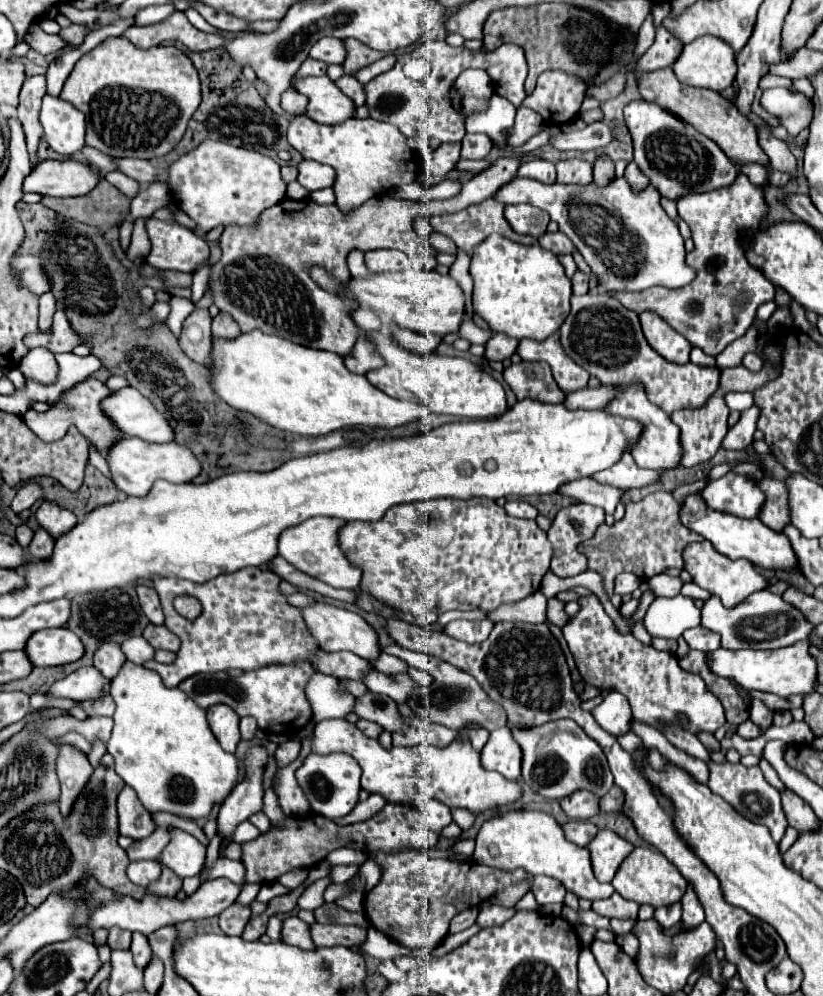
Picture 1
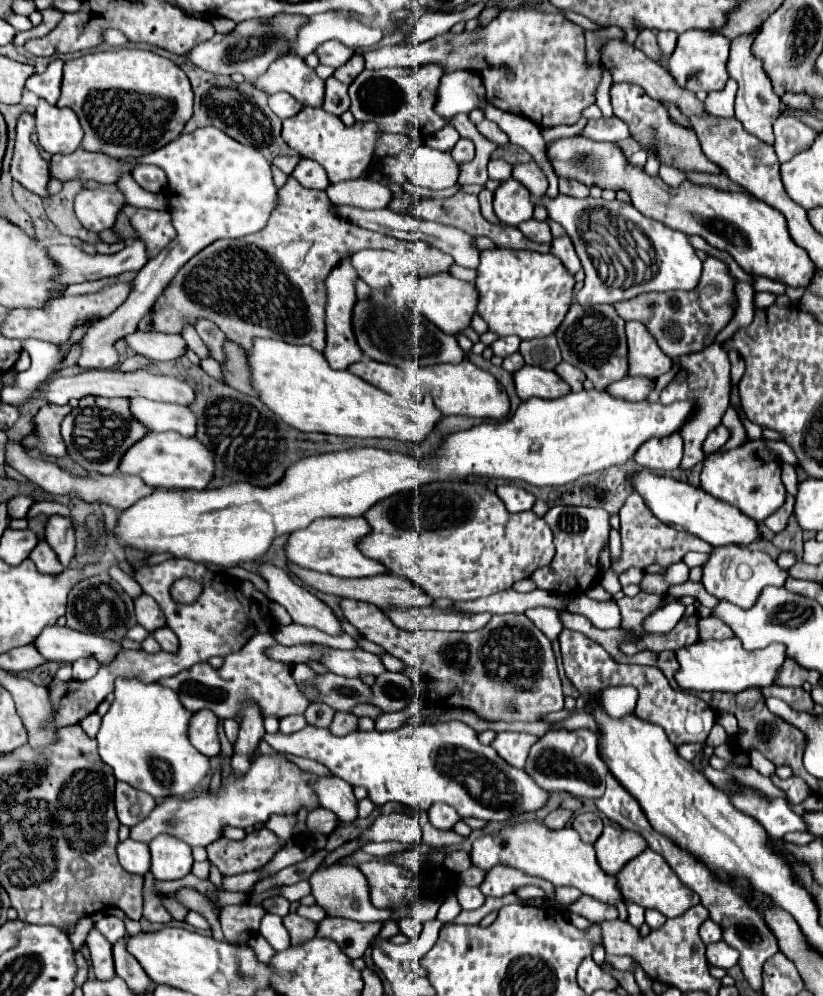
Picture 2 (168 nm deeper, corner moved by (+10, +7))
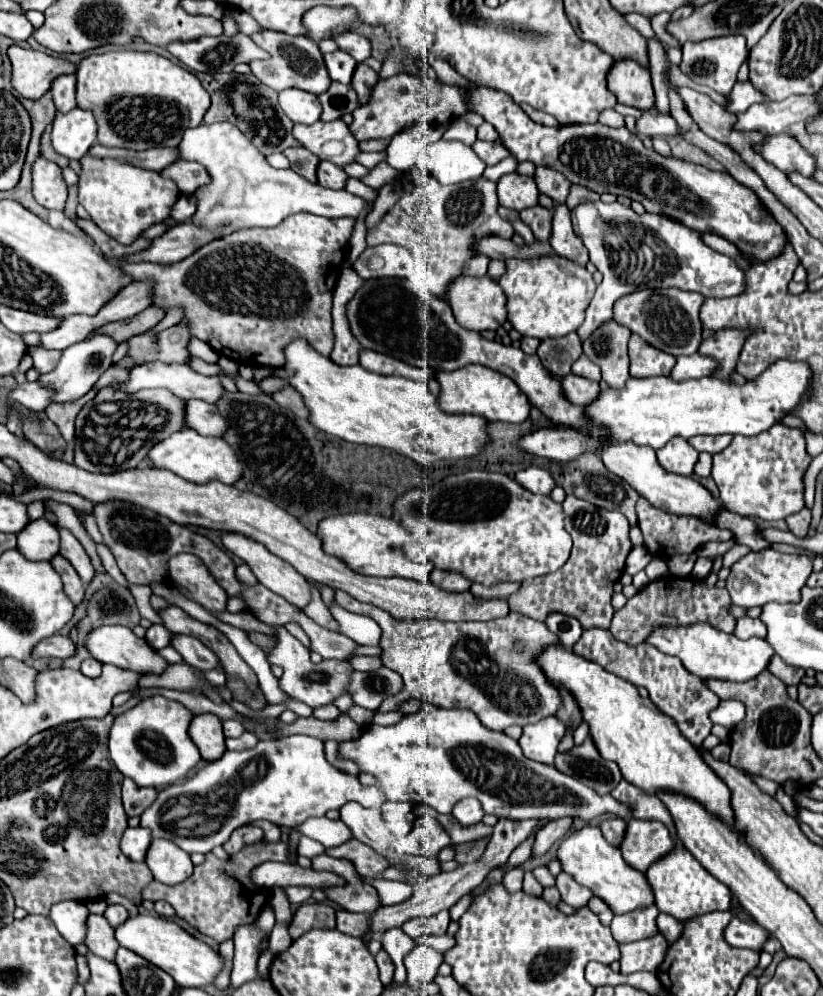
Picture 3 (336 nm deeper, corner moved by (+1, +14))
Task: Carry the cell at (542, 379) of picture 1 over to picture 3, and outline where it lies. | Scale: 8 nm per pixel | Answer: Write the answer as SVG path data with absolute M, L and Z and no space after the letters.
M568 373L560 379L562 385L562 393L566 397L566 401L570 401L572 405L588 405L600 391L596 381L590 379L582 379L574 373Z

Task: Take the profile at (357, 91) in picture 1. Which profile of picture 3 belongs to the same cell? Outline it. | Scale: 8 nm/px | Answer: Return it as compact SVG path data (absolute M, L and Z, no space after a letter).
M334 81L330 89L320 95L320 103L322 103L322 121L334 121L346 113L352 113L358 107L358 93L354 93L352 85Z

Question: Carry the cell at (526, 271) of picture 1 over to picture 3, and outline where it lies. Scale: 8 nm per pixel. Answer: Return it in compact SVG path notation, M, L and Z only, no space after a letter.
M556 253L550 257L534 257L534 261L506 259L506 273L498 279L504 295L508 321L512 327L536 339L564 337L580 327L584 321L584 309L590 303L596 283L586 267L574 265Z

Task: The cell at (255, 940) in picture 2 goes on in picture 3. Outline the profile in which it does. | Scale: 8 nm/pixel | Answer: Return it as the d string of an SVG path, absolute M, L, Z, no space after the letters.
M264 949L262 955L260 955L260 961L258 961L258 971L260 971L260 975L262 975L264 979L268 977L268 969L270 969L272 959L274 959L274 953L272 953L270 949Z

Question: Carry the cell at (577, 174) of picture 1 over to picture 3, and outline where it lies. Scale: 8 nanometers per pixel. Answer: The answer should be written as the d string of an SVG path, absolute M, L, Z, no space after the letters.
M570 185L570 197L566 199L566 205L570 209L574 209L576 205L580 205L584 201L598 201L598 199L600 199L600 195L594 193L592 189L584 189L580 185Z

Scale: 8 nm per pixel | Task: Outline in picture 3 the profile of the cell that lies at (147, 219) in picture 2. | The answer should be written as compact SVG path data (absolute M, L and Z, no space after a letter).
M182 195L174 203L174 209L170 211L170 219L174 219L176 223L184 223L194 215L194 211L196 211L196 199L192 195Z

